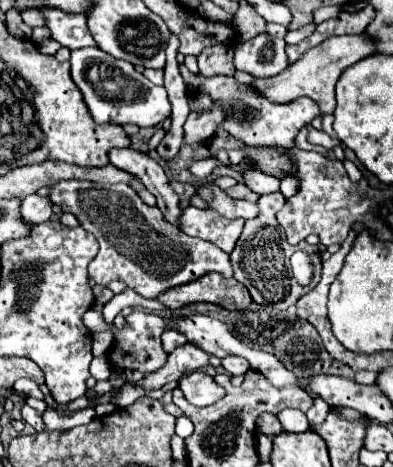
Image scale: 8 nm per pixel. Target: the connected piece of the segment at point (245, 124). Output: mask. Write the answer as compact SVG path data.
M180 65L182 79L186 83L186 89L190 95L208 93L214 103L230 103L230 115L226 115L226 123L222 127L236 139L242 139L246 145L280 145L280 147L294 147L294 137L298 131L312 123L316 115L320 115L318 105L312 99L294 99L294 103L270 103L268 99L262 99L262 95L254 95L250 91L250 85L238 83L234 77L228 75L216 75L216 77L204 77L194 75L186 69L186 65Z

